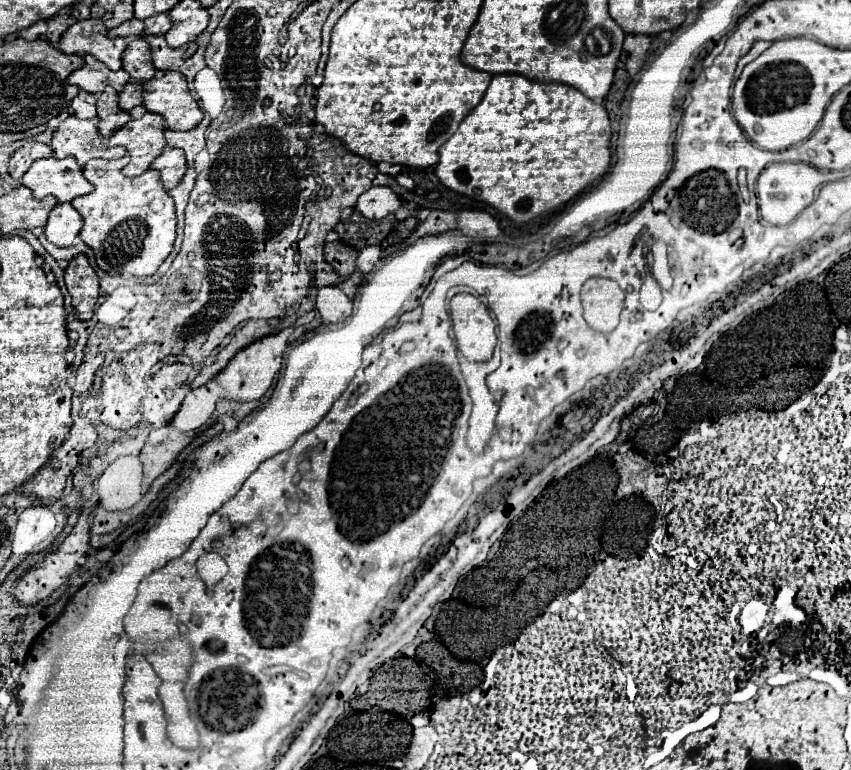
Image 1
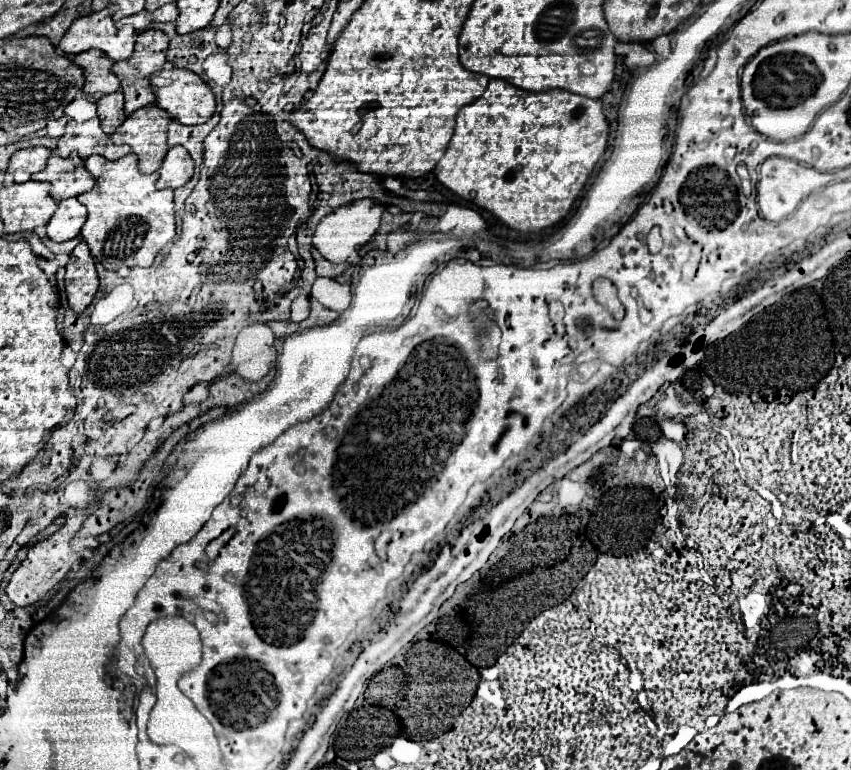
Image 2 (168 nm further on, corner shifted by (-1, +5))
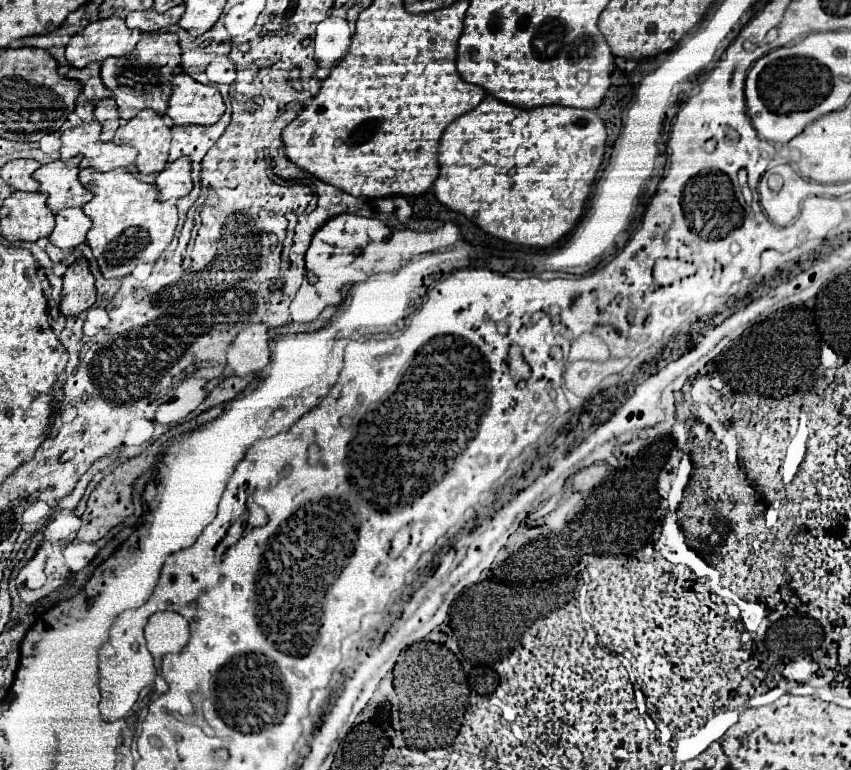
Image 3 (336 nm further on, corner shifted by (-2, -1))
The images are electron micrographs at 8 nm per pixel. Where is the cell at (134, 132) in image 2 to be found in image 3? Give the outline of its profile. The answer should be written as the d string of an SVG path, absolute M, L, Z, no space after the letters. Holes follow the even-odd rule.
M152 109L138 113L130 121L122 121L112 141L116 145L136 147L136 167L142 175L160 173L168 165L170 127L166 119Z

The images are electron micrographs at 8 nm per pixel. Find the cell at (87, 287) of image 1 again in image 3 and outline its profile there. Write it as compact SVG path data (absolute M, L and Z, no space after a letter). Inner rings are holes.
M78 257L64 273L64 289L60 311L64 315L82 315L96 301L94 277L86 257Z

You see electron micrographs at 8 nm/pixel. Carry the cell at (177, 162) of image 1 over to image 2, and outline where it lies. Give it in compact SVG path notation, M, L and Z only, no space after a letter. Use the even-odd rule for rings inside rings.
M171 147L159 167L157 187L177 189L183 187L191 177L193 177L193 159L189 159L185 147Z

